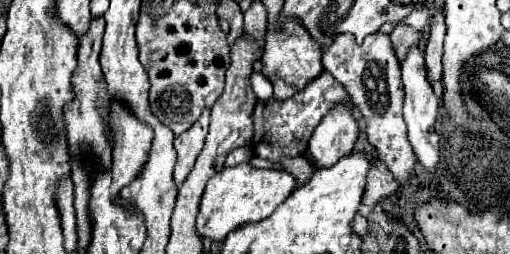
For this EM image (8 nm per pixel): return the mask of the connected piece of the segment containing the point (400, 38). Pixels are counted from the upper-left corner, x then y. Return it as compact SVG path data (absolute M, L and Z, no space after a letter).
M401 22L401 24L397 24L393 28L389 38L391 38L391 44L393 44L397 60L403 62L403 58L407 56L407 50L411 50L411 46L417 46L421 42L423 34L419 30L415 30L413 26L407 26L407 24Z

